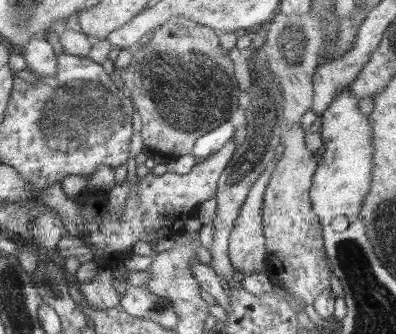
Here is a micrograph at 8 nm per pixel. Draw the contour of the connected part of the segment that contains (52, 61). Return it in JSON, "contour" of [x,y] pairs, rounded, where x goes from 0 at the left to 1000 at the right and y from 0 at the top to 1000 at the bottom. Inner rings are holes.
{"contour":[[[83,111],[58,147],[73,207],[83,219],[119,231],[149,216],[149,180],[139,144],[119,126],[114,111]]]}

